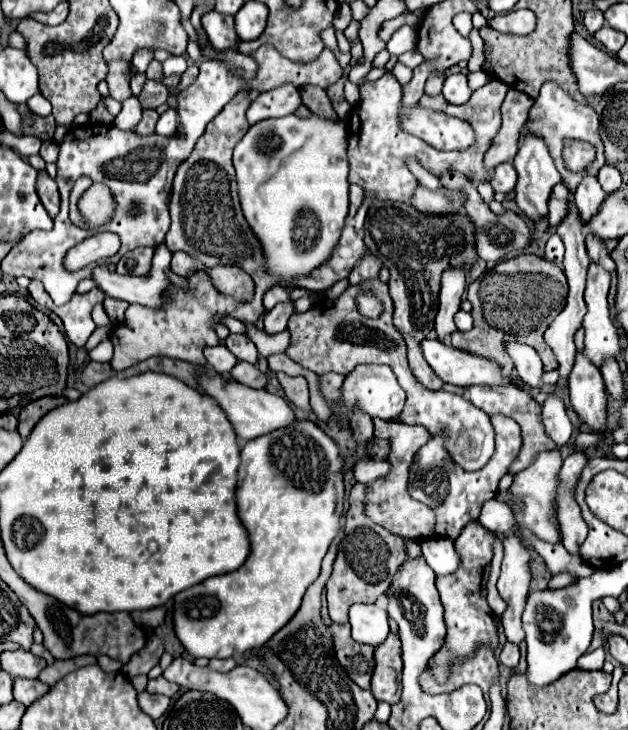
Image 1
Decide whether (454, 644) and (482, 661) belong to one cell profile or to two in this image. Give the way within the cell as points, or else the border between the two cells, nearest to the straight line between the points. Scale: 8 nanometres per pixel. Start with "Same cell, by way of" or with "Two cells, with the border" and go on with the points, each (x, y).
Two cells, with the border (441, 683), (446, 683), (450, 678), (449, 672), (455, 660), (472, 658), (477, 653), (477, 648), (481, 646), (489, 647), (495, 652)

